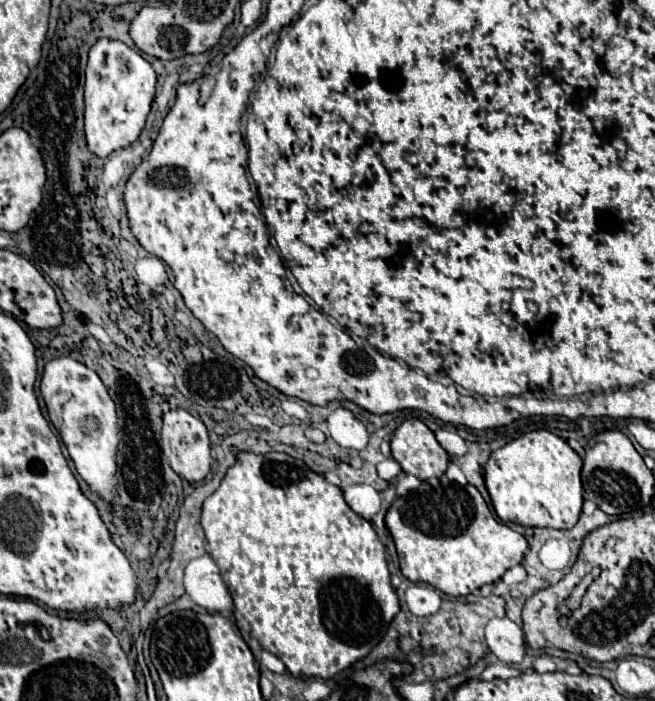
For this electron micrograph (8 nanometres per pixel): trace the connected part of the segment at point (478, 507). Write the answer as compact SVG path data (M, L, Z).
M435 480L435 488L423 482L417 490L395 498L385 524L395 540L401 572L411 582L425 582L449 596L467 596L483 584L497 582L511 566L523 560L527 540L523 534L499 522L471 484L457 486Z

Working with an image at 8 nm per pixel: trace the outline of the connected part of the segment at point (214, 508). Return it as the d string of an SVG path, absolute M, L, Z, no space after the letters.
M251 452L237 454L237 462L227 470L217 492L213 492L205 500L201 524L205 530L205 538L209 542L209 554L213 556L215 564L219 566L221 576L223 576L229 592L231 592L234 604L233 617L236 625L241 630L249 632L253 638L257 638L257 642L267 652L281 658L281 662L287 666L287 672L293 674L295 678L329 680L335 674L339 674L341 670L355 664L357 660L365 658L377 646L377 642L381 642L381 638L385 636L385 630L389 628L389 622L399 612L399 600L397 600L397 594L395 594L391 580L389 580L385 548L379 542L377 532L373 530L371 522L367 522L365 518L361 518L359 514L355 514L347 506L347 502L343 500L341 488L329 484L321 474L315 474L313 470L309 470L301 460L295 460L295 458L291 458L287 454L279 454L279 452L269 452L263 456L257 456Z

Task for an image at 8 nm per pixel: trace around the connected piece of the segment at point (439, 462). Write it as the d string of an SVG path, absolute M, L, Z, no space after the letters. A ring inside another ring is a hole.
M405 420L391 436L391 454L403 468L419 480L439 478L445 474L449 454L435 440L435 434L419 420Z

